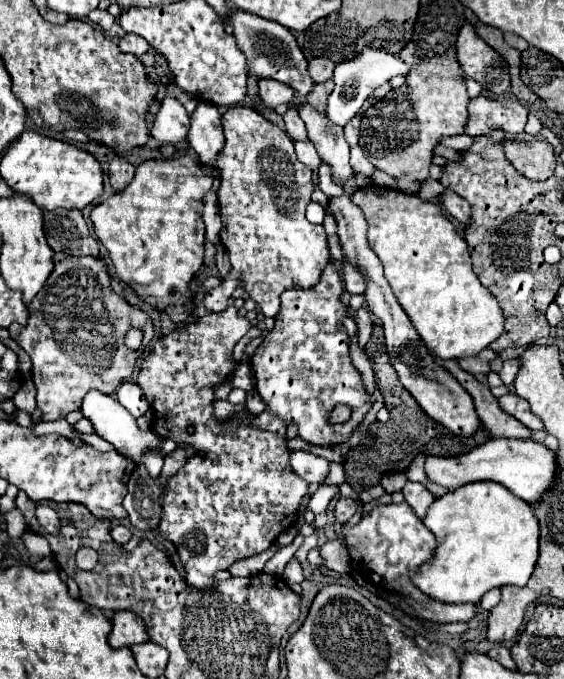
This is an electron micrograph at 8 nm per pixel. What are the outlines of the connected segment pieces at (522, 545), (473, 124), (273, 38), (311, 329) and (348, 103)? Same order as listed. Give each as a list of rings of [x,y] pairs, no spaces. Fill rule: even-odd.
[[[477,481],[463,485],[461,489],[453,489],[445,493],[443,497],[437,497],[435,503],[429,507],[427,517],[423,523],[429,527],[431,533],[437,537],[437,553],[435,559],[425,563],[417,575],[413,575],[415,585],[431,595],[433,599],[439,599],[443,603],[479,603],[483,593],[493,587],[503,585],[519,585],[523,587],[539,559],[539,519],[533,513],[533,507],[525,501],[521,501],[517,495],[509,493],[503,485],[497,485],[493,481]]]
[[[475,97],[469,101],[469,119],[465,123],[467,135],[483,135],[493,129],[503,129],[511,135],[523,131],[527,123],[527,109],[519,101],[495,101]]]
[[[233,9],[225,25],[231,27],[233,37],[237,39],[237,47],[247,59],[249,77],[281,81],[285,85],[291,85],[299,95],[307,95],[313,89],[313,81],[307,73],[307,59],[303,57],[303,51],[299,49],[295,35],[287,27],[241,9]]]
[[[329,263],[323,269],[317,285],[309,289],[285,289],[281,295],[281,311],[275,317],[275,327],[251,359],[255,391],[267,411],[287,425],[295,423],[297,435],[311,445],[345,443],[349,433],[363,421],[375,401],[349,357],[347,333],[343,327],[343,319],[349,317],[349,307],[341,301],[341,293],[343,281],[335,263]],[[335,405],[349,405],[353,409],[349,421],[329,421]]]
[[[365,49],[353,61],[337,63],[335,75],[333,75],[335,89],[329,95],[327,109],[325,109],[327,119],[333,121],[335,125],[345,125],[349,119],[353,119],[357,115],[357,111],[363,107],[363,101],[373,93],[375,87],[379,87],[381,83],[389,81],[395,75],[405,75],[407,71],[409,71],[409,67],[397,55],[387,53],[385,49]]]

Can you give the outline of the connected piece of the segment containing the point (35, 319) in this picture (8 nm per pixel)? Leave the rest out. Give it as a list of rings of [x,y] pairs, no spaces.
[[[55,253],[53,261],[53,273],[29,307],[31,315],[27,325],[14,322],[8,328],[11,337],[33,361],[31,371],[43,421],[63,419],[81,407],[87,391],[99,389],[113,393],[121,381],[131,377],[143,349],[135,353],[125,349],[123,337],[129,327],[143,329],[145,347],[155,337],[153,319],[113,291],[105,259]]]

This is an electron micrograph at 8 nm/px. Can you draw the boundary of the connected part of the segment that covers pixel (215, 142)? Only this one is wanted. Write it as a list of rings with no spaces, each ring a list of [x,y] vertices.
[[[199,101],[191,113],[191,127],[187,135],[189,145],[199,153],[203,165],[215,167],[215,157],[223,147],[223,127],[221,113],[213,103]]]

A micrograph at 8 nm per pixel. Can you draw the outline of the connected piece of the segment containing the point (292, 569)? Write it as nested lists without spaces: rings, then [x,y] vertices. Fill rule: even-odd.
[[[293,557],[293,559],[285,565],[283,579],[285,579],[287,583],[301,583],[301,581],[303,581],[303,569],[301,569],[301,563],[297,561],[297,557]]]

